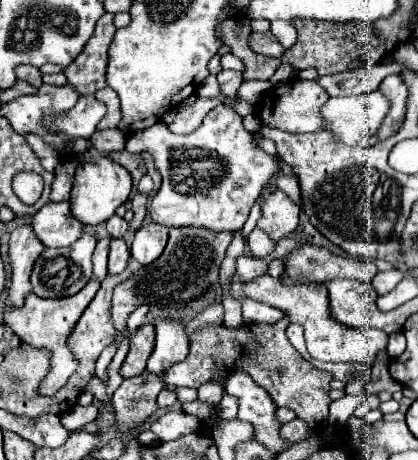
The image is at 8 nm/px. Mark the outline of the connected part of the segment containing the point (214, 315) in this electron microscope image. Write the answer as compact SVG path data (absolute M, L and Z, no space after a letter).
M214 303L210 307L206 307L202 313L198 313L188 325L186 325L186 335L194 335L200 327L204 325L220 325L224 319L224 309L222 309L222 303Z

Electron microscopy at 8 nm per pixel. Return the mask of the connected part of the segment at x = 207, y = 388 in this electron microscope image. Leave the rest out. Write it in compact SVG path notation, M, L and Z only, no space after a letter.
M204 383L198 387L198 399L208 403L208 405L218 405L220 399L224 395L224 387L222 385L216 385L216 383Z

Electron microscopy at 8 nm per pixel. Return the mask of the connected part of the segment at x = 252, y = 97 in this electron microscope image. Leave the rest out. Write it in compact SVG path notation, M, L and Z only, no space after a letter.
M244 81L238 89L238 97L248 103L258 103L260 97L272 89L270 81Z

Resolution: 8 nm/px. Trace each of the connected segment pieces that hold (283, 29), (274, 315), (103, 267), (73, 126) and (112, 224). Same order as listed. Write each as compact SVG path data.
M272 21L270 32L286 49L296 41L296 29L290 25L290 21Z
M240 299L240 303L242 303L242 317L244 317L246 325L258 325L258 323L274 325L284 317L284 313L280 313L278 309L268 307L264 303L248 301L248 299Z
M104 237L98 241L94 255L92 255L92 263L94 263L94 279L96 281L104 281L108 275L108 247L110 247L110 237Z
M94 95L80 97L78 103L64 113L64 117L54 117L54 119L44 119L44 125L48 125L52 131L58 131L66 137L84 137L88 139L94 131L98 121L104 117L106 105L98 101Z
M112 215L108 221L106 221L106 229L108 229L108 235L110 237L126 237L128 233L128 223L118 217L118 215Z

